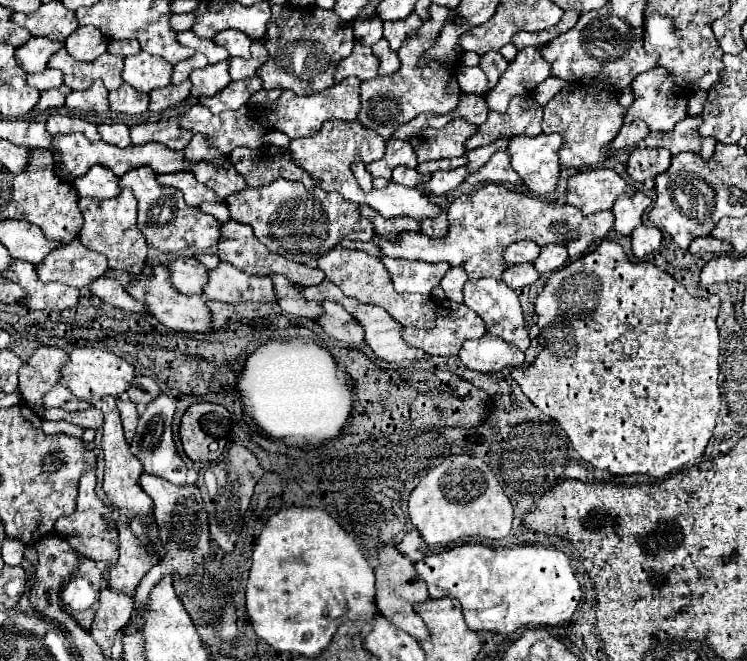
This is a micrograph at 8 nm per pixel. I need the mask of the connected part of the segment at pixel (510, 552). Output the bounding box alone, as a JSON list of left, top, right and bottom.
[415,544,581,634]

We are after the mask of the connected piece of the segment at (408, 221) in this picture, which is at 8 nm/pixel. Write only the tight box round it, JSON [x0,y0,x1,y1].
[359,206,421,242]

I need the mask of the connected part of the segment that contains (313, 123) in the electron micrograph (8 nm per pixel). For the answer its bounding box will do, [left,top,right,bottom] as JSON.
[265,78,361,138]

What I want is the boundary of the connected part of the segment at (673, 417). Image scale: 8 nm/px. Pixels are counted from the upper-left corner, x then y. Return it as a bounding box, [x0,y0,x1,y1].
[511,240,721,478]

